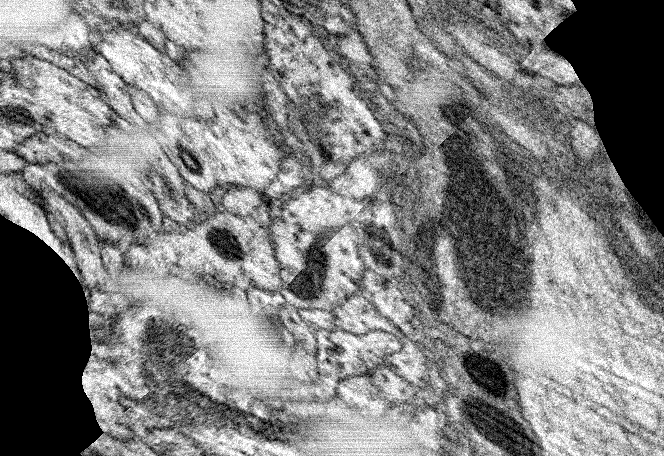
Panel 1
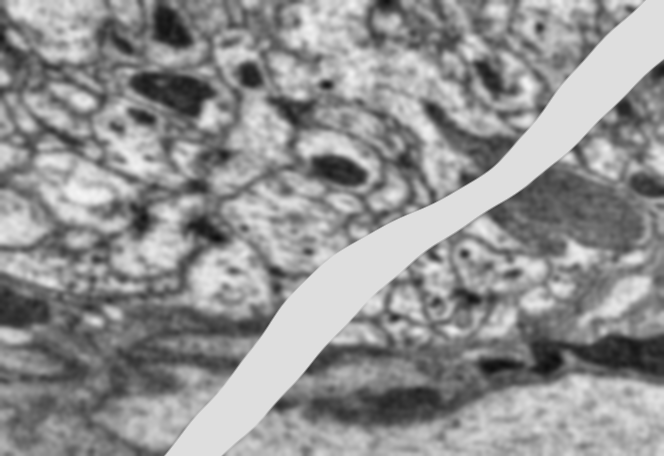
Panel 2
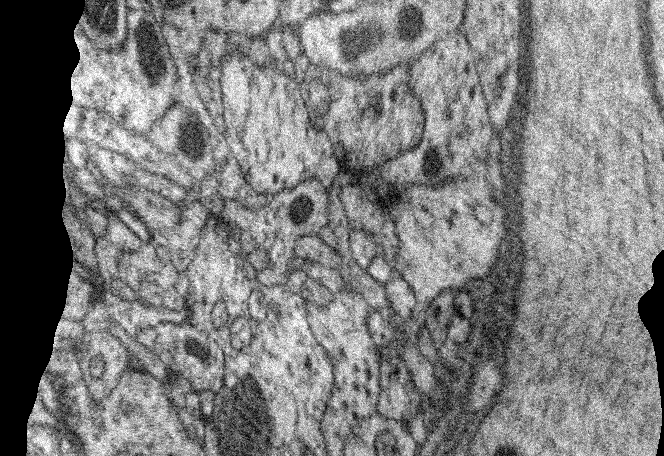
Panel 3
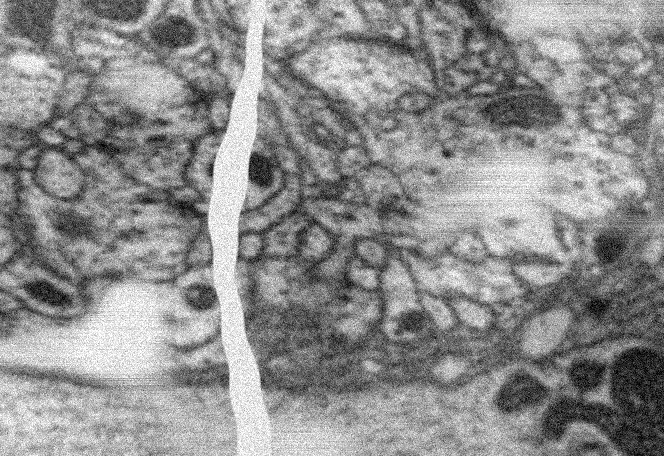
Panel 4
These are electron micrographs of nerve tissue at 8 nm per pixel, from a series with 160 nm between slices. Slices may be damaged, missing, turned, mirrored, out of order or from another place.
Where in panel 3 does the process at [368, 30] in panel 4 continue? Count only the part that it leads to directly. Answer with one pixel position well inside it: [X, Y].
[134, 267]

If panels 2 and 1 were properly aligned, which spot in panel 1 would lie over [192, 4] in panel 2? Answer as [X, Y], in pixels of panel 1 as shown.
[96, 231]

